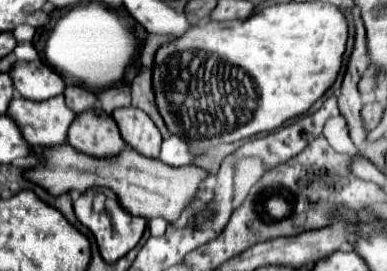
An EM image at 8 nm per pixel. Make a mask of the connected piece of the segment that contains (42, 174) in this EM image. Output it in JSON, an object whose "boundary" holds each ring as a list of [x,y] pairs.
{"boundary":[[[66,143],[66,147],[50,147],[50,149],[46,149],[46,147],[34,147],[34,149],[42,151],[46,163],[30,169],[28,171],[28,179],[32,179],[34,183],[40,183],[40,187],[44,187],[48,193],[62,195],[62,193],[68,193],[72,189],[84,193],[88,187],[108,187],[108,189],[112,189],[118,195],[122,207],[128,209],[128,213],[144,217],[144,219],[162,217],[168,223],[176,223],[180,219],[180,213],[190,205],[190,201],[196,195],[202,179],[206,179],[206,175],[208,175],[204,169],[200,169],[196,165],[170,167],[170,165],[162,163],[160,159],[144,157],[138,151],[132,151],[130,147],[128,147],[128,151],[120,153],[120,159],[92,159],[90,155],[80,155],[80,151],[72,151],[72,147],[68,147],[68,143]]]}

